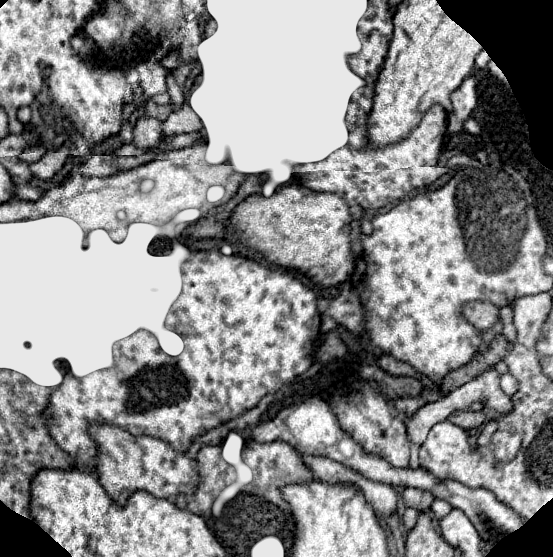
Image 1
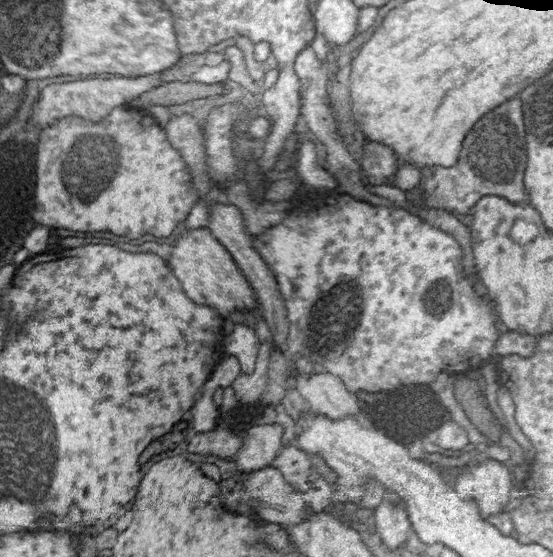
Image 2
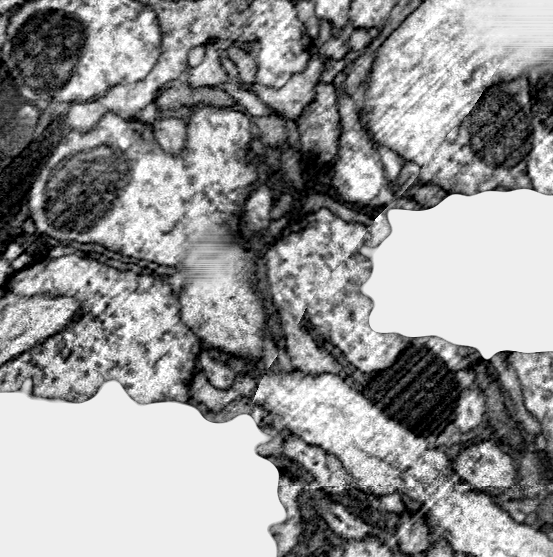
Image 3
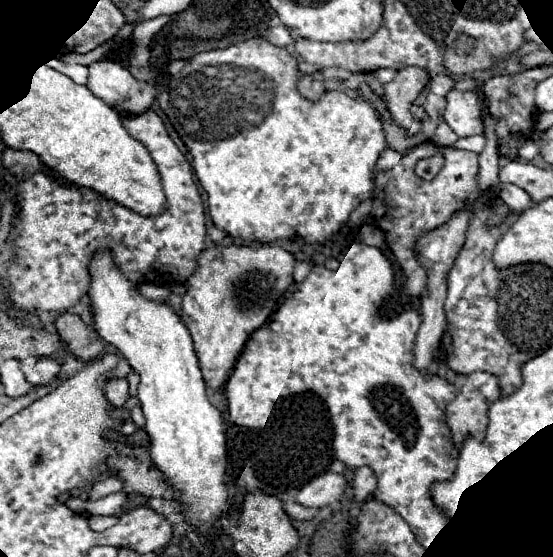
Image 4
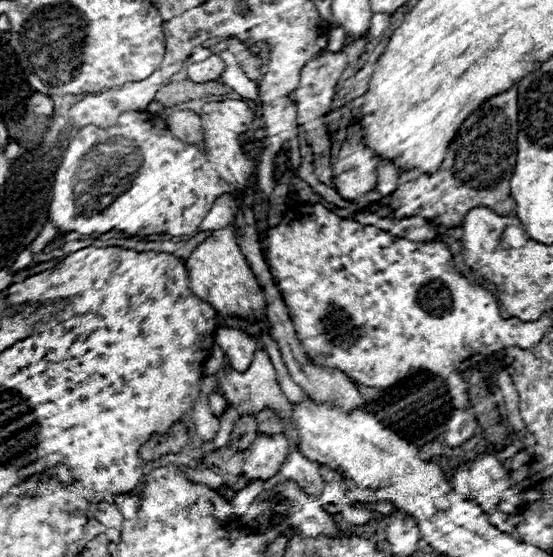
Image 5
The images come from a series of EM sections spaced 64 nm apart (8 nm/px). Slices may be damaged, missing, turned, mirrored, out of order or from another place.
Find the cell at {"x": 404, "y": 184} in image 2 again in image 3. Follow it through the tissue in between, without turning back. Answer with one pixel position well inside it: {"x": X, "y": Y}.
{"x": 392, "y": 165}

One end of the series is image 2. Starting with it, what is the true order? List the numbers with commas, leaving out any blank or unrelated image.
2, 5, 3, 1, 4

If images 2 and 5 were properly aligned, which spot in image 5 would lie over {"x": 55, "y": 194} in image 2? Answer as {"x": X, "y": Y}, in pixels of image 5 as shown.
{"x": 67, "y": 200}

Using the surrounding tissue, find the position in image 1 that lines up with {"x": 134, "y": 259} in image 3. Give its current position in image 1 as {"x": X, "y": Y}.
{"x": 411, "y": 200}

